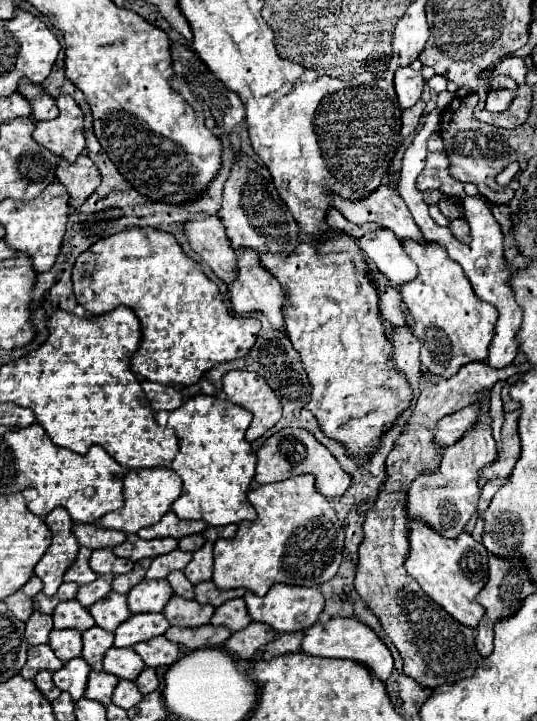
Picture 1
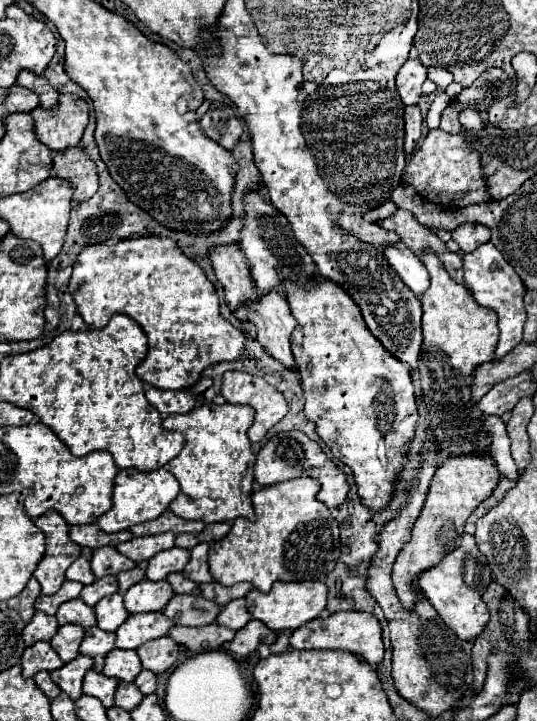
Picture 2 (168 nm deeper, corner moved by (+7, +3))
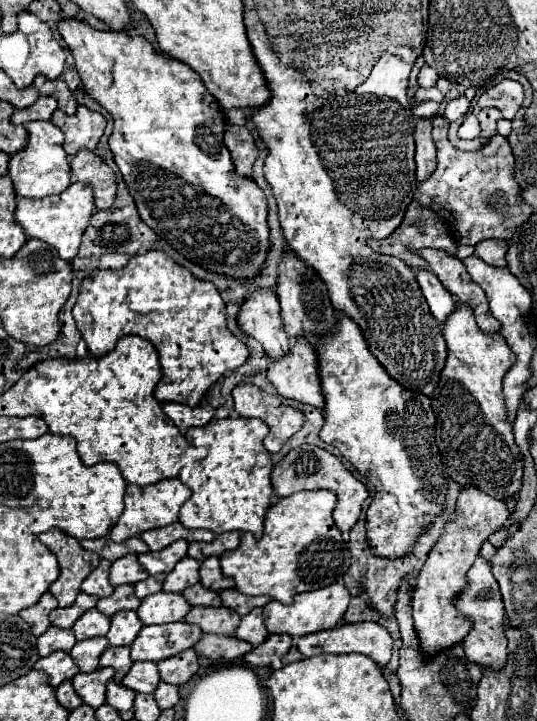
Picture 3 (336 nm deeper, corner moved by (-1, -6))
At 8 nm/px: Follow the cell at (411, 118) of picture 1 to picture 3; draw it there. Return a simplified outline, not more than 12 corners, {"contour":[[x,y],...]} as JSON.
{"contour":[[432,120],[416,124],[416,178],[426,180],[436,168]]}

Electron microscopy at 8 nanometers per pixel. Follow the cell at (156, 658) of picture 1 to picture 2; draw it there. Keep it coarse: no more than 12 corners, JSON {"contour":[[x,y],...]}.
{"contour":[[170,637],[138,649],[144,669],[168,671],[180,645]]}

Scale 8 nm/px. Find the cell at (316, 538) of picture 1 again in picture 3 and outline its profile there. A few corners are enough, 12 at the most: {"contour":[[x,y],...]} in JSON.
{"contour":[[296,492],[220,556],[246,596],[342,582],[350,550],[336,494]]}

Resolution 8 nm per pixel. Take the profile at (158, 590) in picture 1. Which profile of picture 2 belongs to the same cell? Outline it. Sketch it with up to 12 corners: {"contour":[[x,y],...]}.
{"contour":[[140,581],[124,595],[130,613],[162,611],[174,591],[168,581]]}

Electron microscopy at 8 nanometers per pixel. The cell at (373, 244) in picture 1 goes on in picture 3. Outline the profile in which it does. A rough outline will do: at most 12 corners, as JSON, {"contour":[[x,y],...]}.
{"contour":[[418,268],[416,280],[436,320],[454,310],[456,300],[430,270]]}

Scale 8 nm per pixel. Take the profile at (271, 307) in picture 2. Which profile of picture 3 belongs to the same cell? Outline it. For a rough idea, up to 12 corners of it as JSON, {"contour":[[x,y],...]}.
{"contour":[[296,338],[268,358],[268,382],[284,398],[322,408],[310,342]]}

